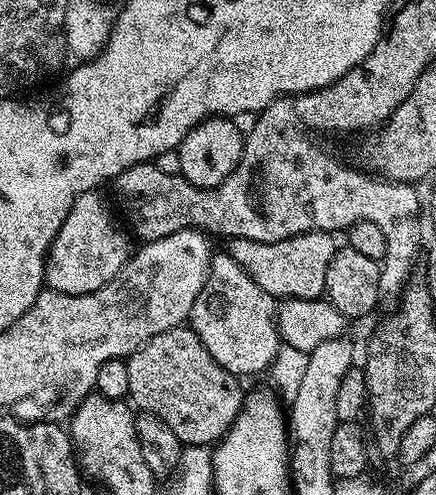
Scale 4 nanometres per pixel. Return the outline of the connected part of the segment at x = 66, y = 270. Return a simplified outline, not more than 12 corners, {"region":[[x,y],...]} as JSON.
{"region":[[96,191],[74,201],[44,263],[47,290],[94,293],[129,236]]}

